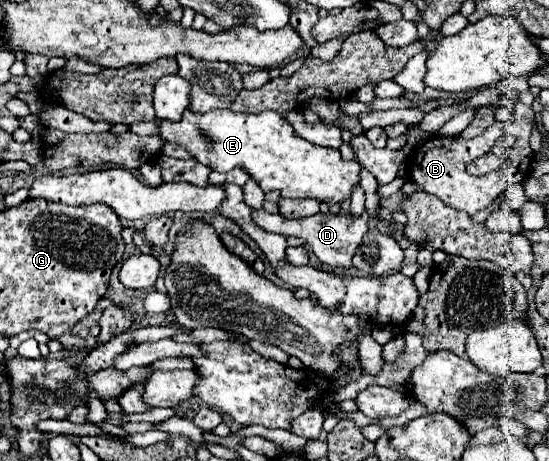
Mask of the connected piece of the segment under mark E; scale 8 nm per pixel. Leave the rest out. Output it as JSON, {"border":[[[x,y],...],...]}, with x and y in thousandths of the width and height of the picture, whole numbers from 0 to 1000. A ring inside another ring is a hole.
{"border":[[[342,234],[335,239],[332,260],[324,265],[288,260],[288,282],[302,308],[332,317],[335,325],[346,330],[350,343],[375,356],[379,364],[397,369],[397,373],[419,373],[423,364],[444,364],[481,416],[510,416],[514,430],[576,430],[576,434],[623,438],[627,430],[638,430],[641,403],[652,399],[656,390],[656,356],[648,347],[627,351],[619,343],[619,325],[576,317],[539,295],[532,269],[525,269],[521,256],[510,252],[506,243],[441,247],[426,239],[383,239],[375,247],[361,247]]]}

